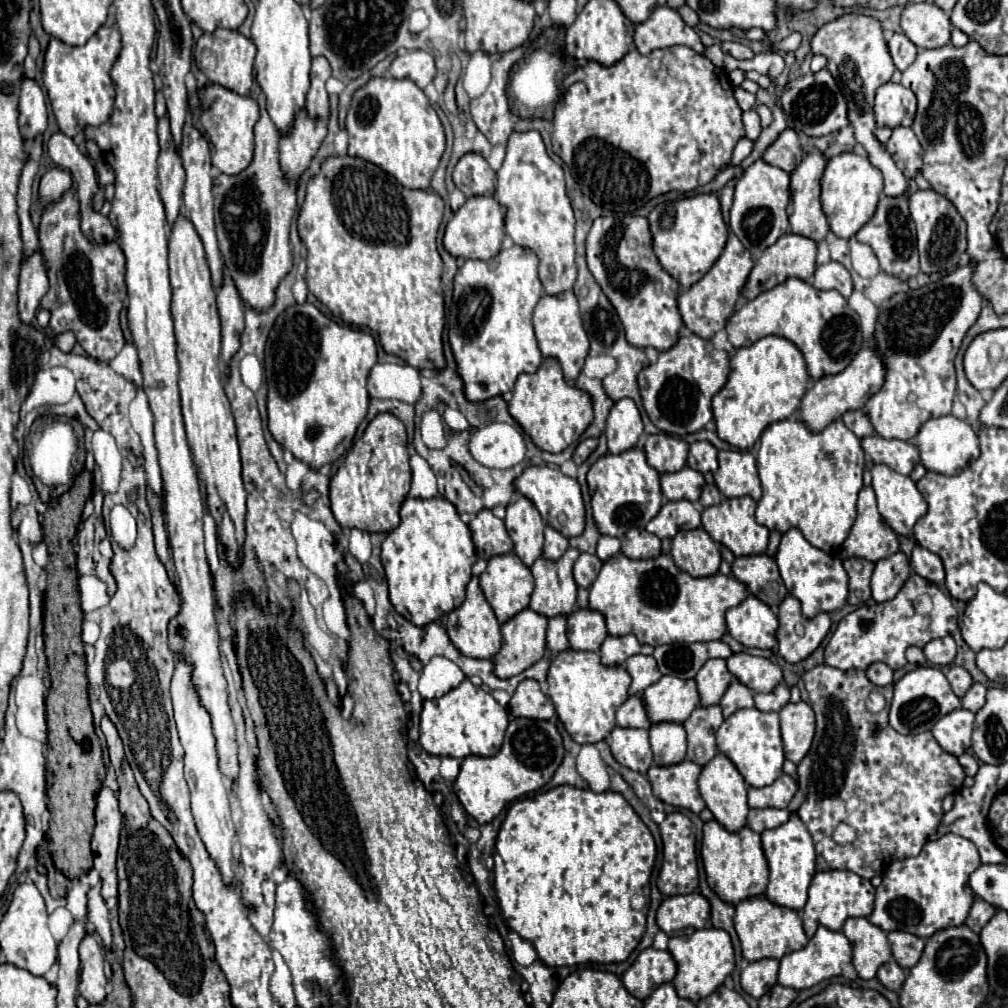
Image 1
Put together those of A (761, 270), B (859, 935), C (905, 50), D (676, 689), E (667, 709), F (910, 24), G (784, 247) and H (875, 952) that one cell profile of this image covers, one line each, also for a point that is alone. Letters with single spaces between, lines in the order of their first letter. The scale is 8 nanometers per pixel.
A G
B H
C
D E
F

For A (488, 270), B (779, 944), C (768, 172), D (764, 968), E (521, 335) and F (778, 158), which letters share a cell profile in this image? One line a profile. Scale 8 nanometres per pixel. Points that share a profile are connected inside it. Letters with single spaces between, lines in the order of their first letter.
A E
B
C
D
F

